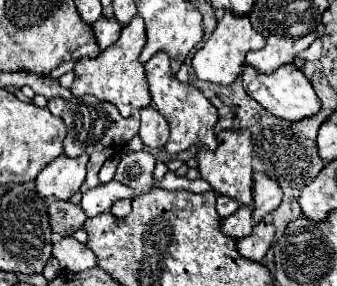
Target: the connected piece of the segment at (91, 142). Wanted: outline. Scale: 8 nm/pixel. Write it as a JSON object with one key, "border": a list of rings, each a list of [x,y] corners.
{"border":[[[86,94],[80,98],[70,98],[70,100],[52,98],[52,100],[48,100],[48,110],[66,122],[68,134],[64,138],[64,154],[68,154],[68,156],[88,154],[90,156],[88,176],[86,176],[84,184],[80,186],[80,192],[92,190],[100,184],[100,180],[98,180],[100,166],[106,162],[106,158],[116,156],[126,146],[126,142],[138,134],[138,128],[140,128],[140,122],[136,118],[120,116],[116,106],[112,106],[110,102],[104,102],[104,100],[92,98],[92,94]]]}

